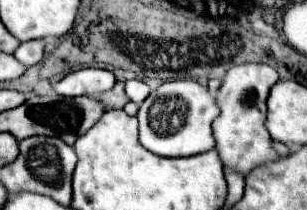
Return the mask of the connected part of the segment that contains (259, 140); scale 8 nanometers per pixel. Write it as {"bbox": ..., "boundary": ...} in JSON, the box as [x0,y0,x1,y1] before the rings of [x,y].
{"bbox":[212,64,280,174],"boundary":[[[240,64],[232,66],[218,90],[218,106],[220,116],[212,122],[214,138],[216,138],[216,150],[224,162],[224,166],[238,170],[240,174],[248,174],[252,168],[266,164],[278,154],[270,146],[270,134],[264,130],[264,118],[258,116],[258,112],[266,110],[266,98],[270,88],[280,80],[278,72],[268,64]]]}

